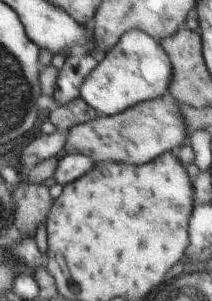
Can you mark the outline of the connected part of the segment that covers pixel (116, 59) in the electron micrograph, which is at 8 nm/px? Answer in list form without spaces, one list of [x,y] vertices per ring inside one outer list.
[[[126,31],[114,47],[99,57],[92,73],[80,87],[81,98],[102,116],[122,113],[138,103],[154,101],[168,94],[173,69],[161,42],[143,31]]]

